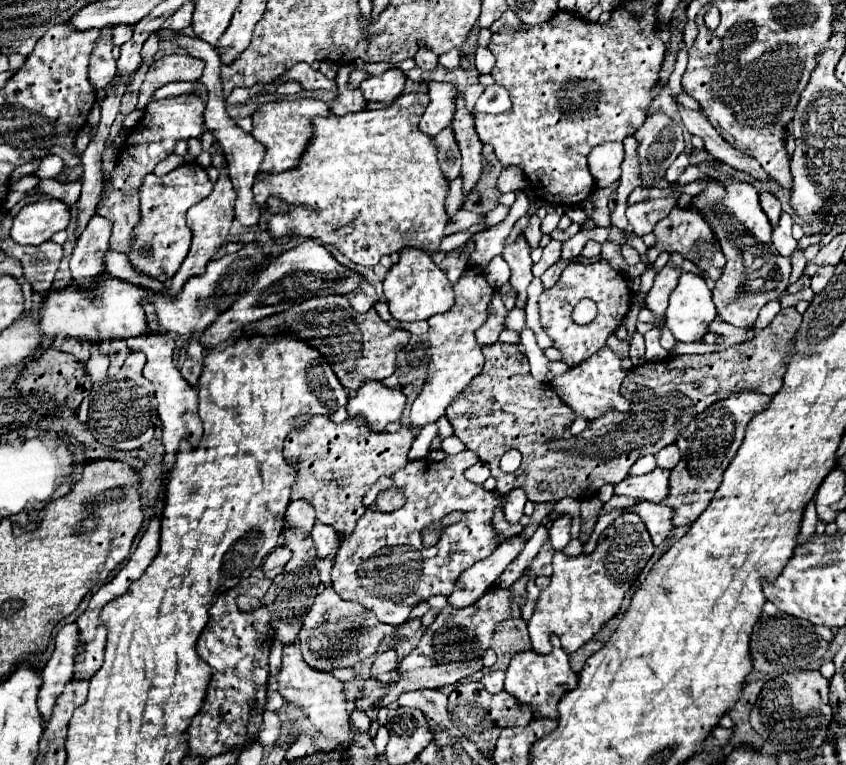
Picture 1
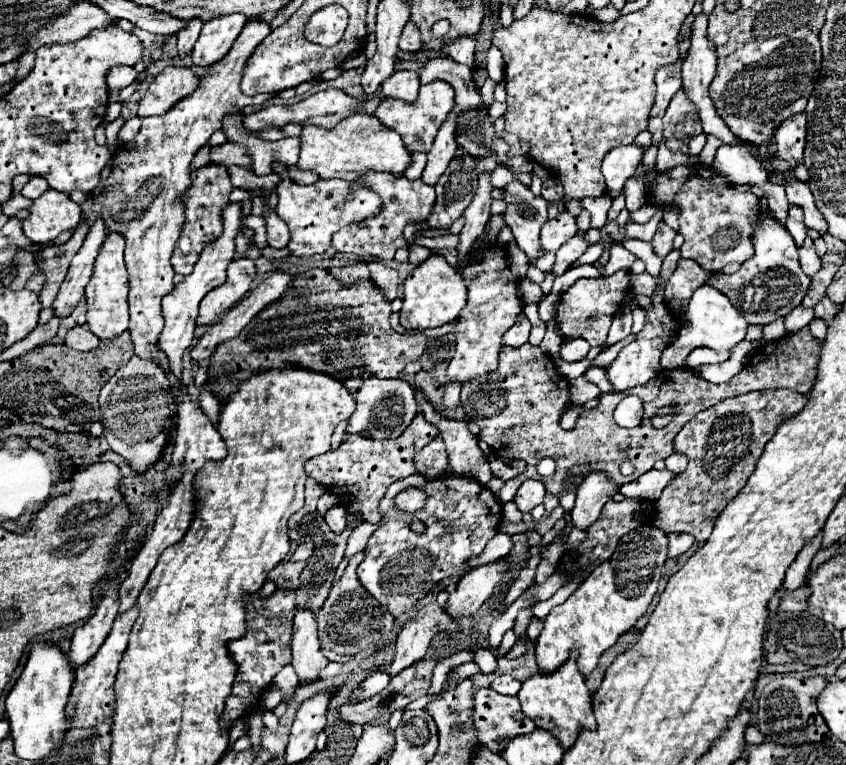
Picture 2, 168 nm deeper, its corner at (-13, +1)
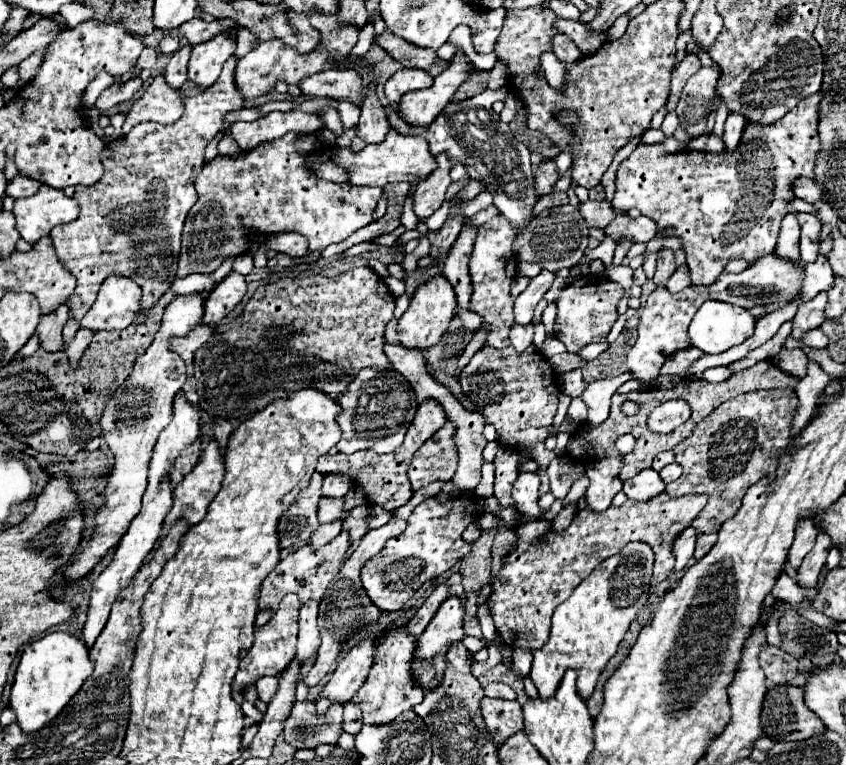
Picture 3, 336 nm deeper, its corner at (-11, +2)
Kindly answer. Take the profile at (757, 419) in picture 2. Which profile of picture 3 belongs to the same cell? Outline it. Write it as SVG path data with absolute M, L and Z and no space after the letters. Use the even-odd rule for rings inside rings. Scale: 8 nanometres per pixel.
M757 390L723 402L693 428L693 434L675 448L675 462L683 466L679 480L665 486L669 496L705 494L707 506L691 522L697 530L695 558L703 558L717 542L719 526L733 518L741 506L745 490L763 474L775 474L775 454L791 442L791 424L799 408L793 390Z

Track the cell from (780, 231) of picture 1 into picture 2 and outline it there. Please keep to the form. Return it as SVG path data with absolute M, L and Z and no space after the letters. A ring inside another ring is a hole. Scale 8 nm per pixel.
M807 237L807 239L805 239L805 245L799 249L799 259L801 259L801 269L803 269L809 277L813 277L813 275L823 267L821 257L819 257L819 255L815 253L815 249L813 249L811 237Z

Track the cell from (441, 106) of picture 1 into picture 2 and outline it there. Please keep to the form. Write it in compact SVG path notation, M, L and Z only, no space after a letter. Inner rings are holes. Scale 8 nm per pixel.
M451 111L449 117L445 119L445 123L441 125L435 143L429 151L429 159L427 159L427 167L423 171L423 183L427 185L437 185L439 177L445 173L445 169L449 167L449 163L453 161L453 155L457 155L457 143L455 143L455 123L457 123L457 113Z

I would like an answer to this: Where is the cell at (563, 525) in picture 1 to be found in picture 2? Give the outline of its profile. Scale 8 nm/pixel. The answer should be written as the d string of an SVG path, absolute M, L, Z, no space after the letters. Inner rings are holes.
M601 473L587 475L585 481L577 489L577 501L575 501L575 507L571 511L573 527L587 529L589 525L593 525L599 519L603 505L617 491L619 491L619 485L609 483L607 475L601 475Z

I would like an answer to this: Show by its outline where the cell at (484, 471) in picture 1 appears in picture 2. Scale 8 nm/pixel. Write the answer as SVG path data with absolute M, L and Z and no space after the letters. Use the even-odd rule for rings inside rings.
M417 393L417 403L425 419L429 419L429 423L437 425L441 431L439 435L443 437L449 453L447 473L471 477L477 479L481 485L487 485L489 479L493 477L489 469L489 461L479 449L479 439L469 431L467 423L457 419L447 419L421 393Z

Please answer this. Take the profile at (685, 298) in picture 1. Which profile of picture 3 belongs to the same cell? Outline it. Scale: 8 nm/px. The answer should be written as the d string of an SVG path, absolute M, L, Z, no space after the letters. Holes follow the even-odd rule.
M707 300L689 324L691 346L705 354L721 354L753 334L755 318L739 306Z

